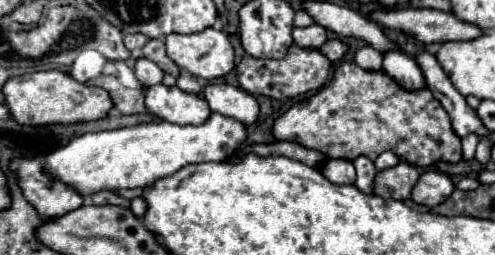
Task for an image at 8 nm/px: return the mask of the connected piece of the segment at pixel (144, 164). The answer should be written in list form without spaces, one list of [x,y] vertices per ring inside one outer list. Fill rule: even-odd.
[[[212,113],[202,125],[174,125],[168,121],[140,123],[134,127],[84,133],[68,145],[48,153],[44,169],[54,173],[58,181],[74,187],[82,195],[102,189],[120,191],[132,187],[146,187],[162,177],[174,175],[190,163],[226,161],[234,157],[246,141],[246,127],[236,119]]]

